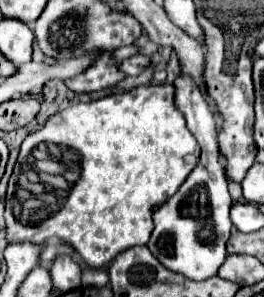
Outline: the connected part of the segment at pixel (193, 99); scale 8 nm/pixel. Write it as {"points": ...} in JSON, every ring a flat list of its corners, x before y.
{"points":[[178,76,174,80,174,88,176,88,174,106,176,110,182,112,190,132,200,142,202,156,198,166,178,188,178,192,170,196,168,202,154,212,154,232,146,246,164,266,168,266,168,270,184,274,186,278,192,280,206,280,216,276,218,268,226,258,226,240,230,236,230,226,232,226,228,218,232,196,228,192,228,182,224,178,224,168,218,154,218,144,216,144,218,124,210,110,210,104,200,92,200,86,192,82,192,78,188,76]]}

